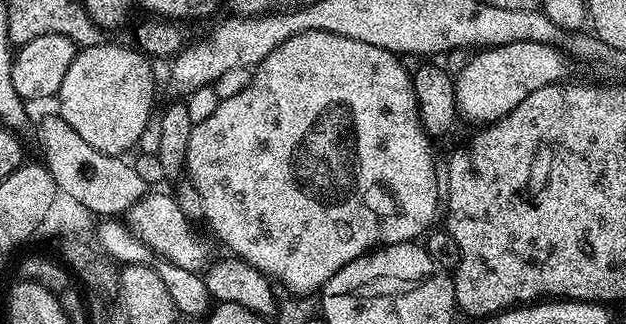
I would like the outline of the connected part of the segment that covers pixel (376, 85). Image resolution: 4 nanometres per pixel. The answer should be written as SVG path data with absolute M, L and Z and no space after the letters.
M324 30L301 32L297 36L285 40L285 44L281 44L276 50L269 52L269 56L265 56L265 60L261 63L261 69L254 75L251 86L247 90L237 96L233 96L232 99L220 101L217 112L213 112L213 116L209 116L209 120L196 122L193 132L189 136L185 170L193 180L193 184L203 201L203 218L211 224L212 230L219 236L220 240L235 252L234 257L236 259L248 262L250 266L266 274L268 278L278 283L280 287L282 287L281 285L288 286L295 294L311 294L314 290L315 293L322 291L323 286L342 266L357 260L362 254L366 254L380 246L392 246L398 242L415 242L422 239L432 229L433 223L431 221L434 220L435 213L438 210L440 213L441 210L441 178L440 175L439 178L435 175L435 158L431 155L432 139L423 130L423 125L419 122L419 109L415 99L415 83L409 70L406 70L399 62L402 61L396 55L390 54L385 48L377 48L373 44L365 44L361 40L349 40L345 36L337 36L333 32L325 32Z

